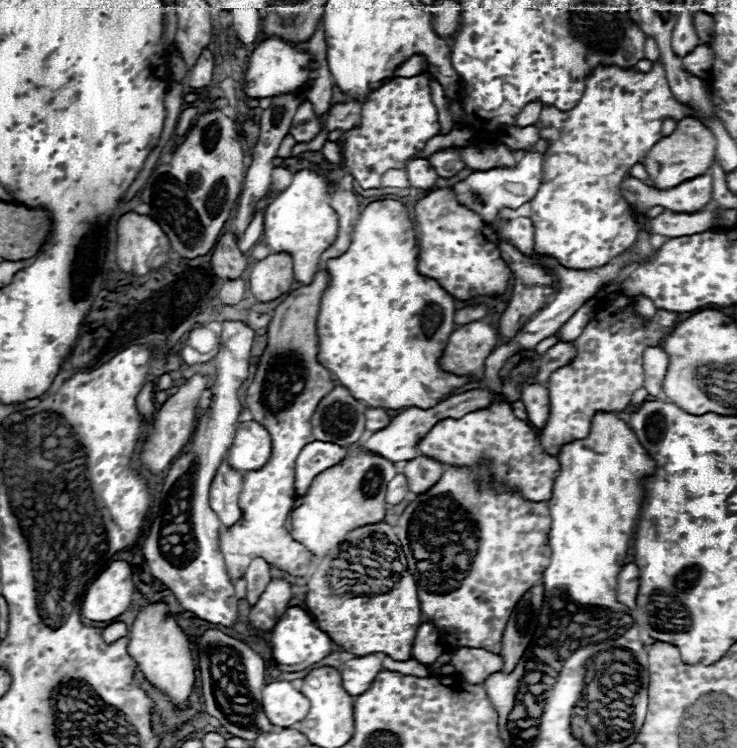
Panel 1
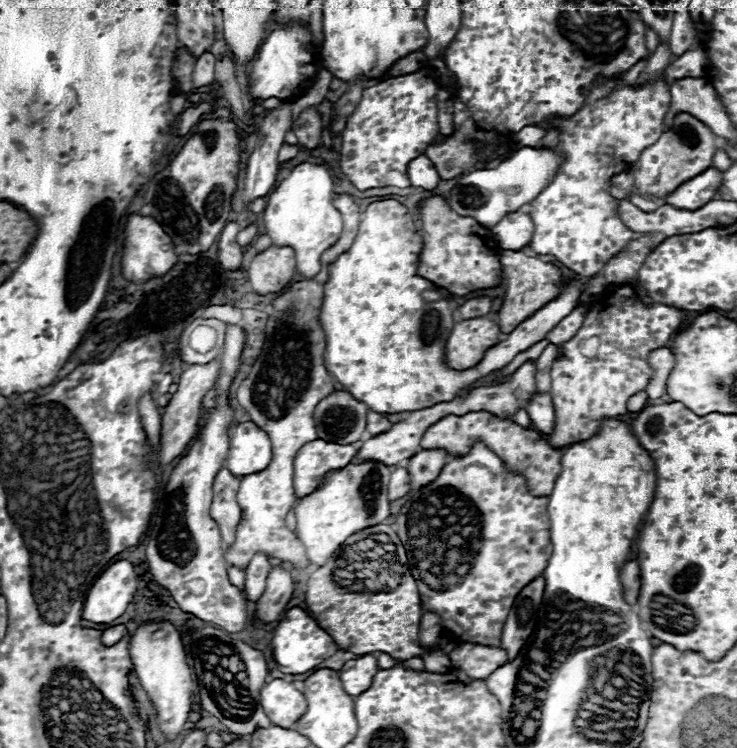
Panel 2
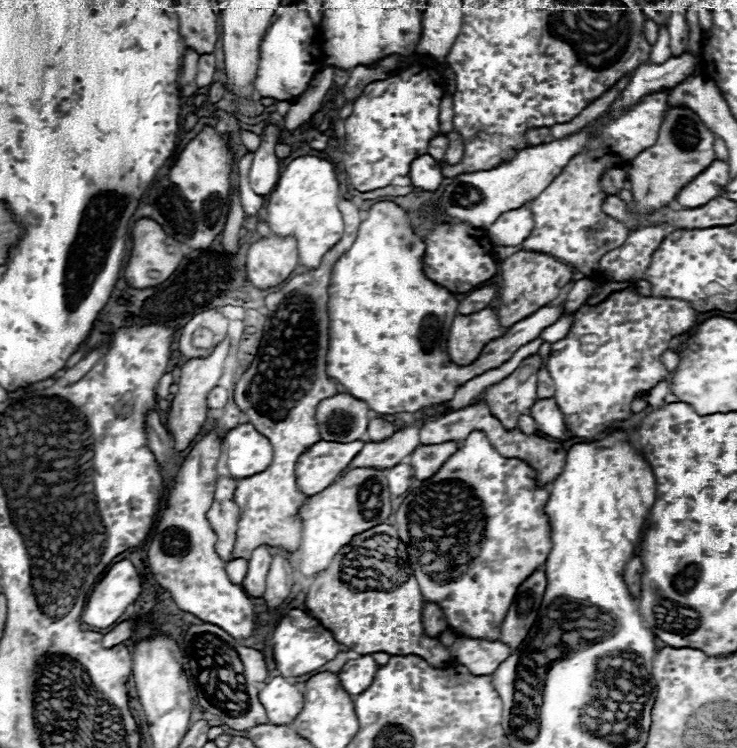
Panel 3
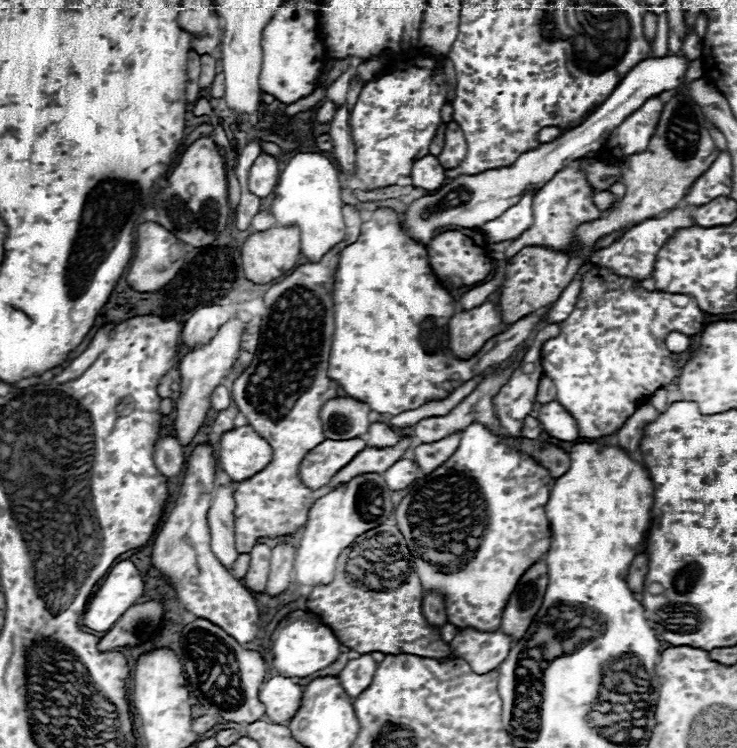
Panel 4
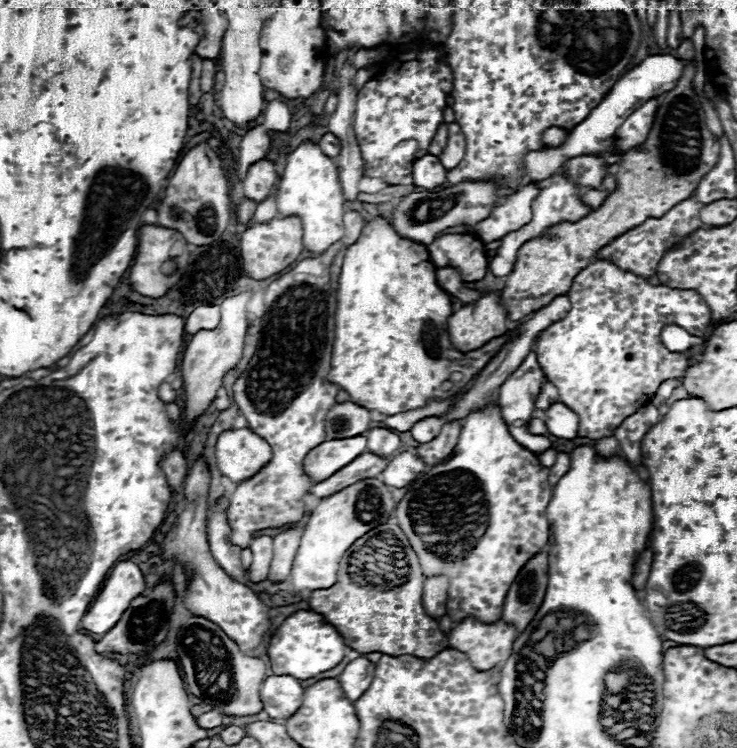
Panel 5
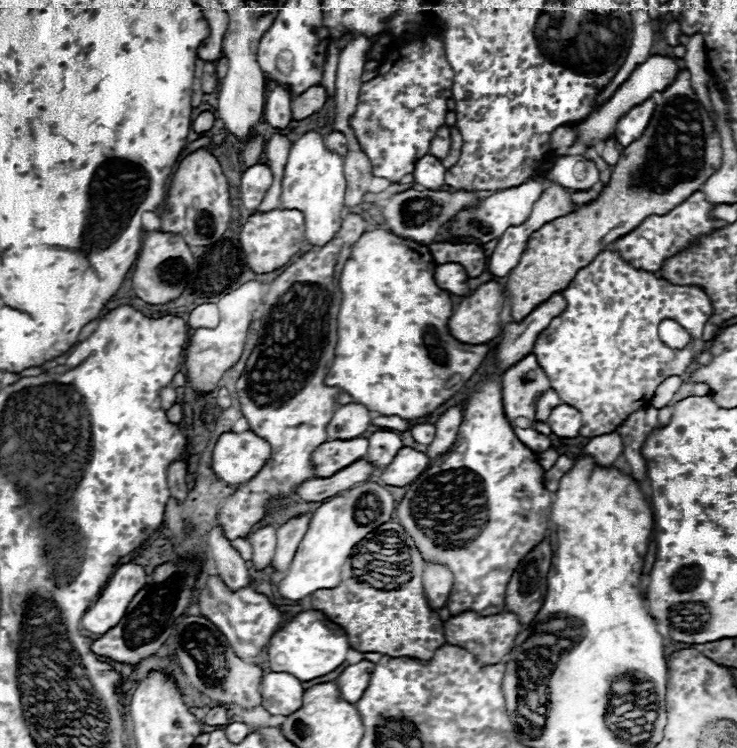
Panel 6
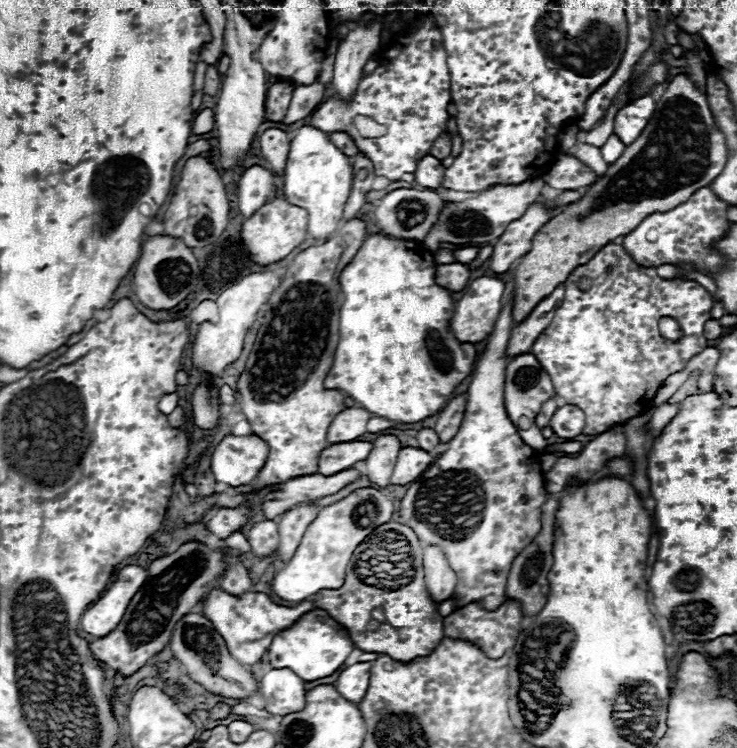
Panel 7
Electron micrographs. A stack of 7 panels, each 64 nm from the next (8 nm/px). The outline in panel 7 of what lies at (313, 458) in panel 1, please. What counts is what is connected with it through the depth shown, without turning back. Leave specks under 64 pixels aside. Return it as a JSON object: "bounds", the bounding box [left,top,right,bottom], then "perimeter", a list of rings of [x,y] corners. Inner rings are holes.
{"bounds":[318,440,372,476],"perimeter":[[[354,440],[350,444],[328,446],[322,450],[322,456],[318,460],[318,474],[330,476],[330,474],[336,474],[340,470],[348,470],[354,464],[366,460],[370,450],[372,450],[372,444],[362,442],[362,440]]]}

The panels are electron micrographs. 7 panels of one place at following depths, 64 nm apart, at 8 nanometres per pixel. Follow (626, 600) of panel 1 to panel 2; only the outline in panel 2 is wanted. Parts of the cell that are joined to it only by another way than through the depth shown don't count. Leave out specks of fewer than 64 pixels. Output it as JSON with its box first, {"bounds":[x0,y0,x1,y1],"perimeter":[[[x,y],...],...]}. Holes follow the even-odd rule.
{"bounds":[622,560,640,604],"perimeter":[[[636,560],[624,564],[622,586],[626,588],[626,600],[630,600],[630,604],[636,604],[638,590],[640,590],[640,564]]]}

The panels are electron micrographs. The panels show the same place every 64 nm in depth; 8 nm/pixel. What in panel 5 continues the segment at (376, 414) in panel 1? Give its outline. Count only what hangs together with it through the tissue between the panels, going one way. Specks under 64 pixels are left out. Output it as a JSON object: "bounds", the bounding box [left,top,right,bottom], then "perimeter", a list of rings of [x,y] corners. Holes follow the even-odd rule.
{"bounds":[366,428,400,458],"perimeter":[[[372,428],[366,432],[368,438],[368,452],[380,458],[392,458],[394,452],[400,448],[400,436],[390,428]]]}

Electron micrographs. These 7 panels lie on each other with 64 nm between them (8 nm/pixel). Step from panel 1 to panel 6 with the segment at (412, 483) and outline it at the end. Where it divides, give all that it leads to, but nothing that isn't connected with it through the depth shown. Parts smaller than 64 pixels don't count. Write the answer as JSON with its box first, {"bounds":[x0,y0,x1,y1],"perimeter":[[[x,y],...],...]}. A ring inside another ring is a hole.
{"bounds":[426,404,464,460],"perimeter":[[[456,404],[452,408],[448,408],[436,422],[436,438],[434,444],[430,444],[426,448],[426,454],[430,456],[430,460],[436,458],[436,454],[444,454],[450,444],[456,440],[458,436],[458,428],[462,424],[462,414],[464,414],[464,404]]]}

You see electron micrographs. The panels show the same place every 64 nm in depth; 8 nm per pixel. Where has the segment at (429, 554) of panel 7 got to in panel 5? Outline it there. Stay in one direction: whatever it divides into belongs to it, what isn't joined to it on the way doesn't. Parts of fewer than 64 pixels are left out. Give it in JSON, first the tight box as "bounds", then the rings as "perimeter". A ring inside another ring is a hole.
{"bounds":[424,576,448,618],"perimeter":[[[446,576],[424,578],[424,608],[430,616],[440,618],[446,614],[446,592],[448,592]]]}

